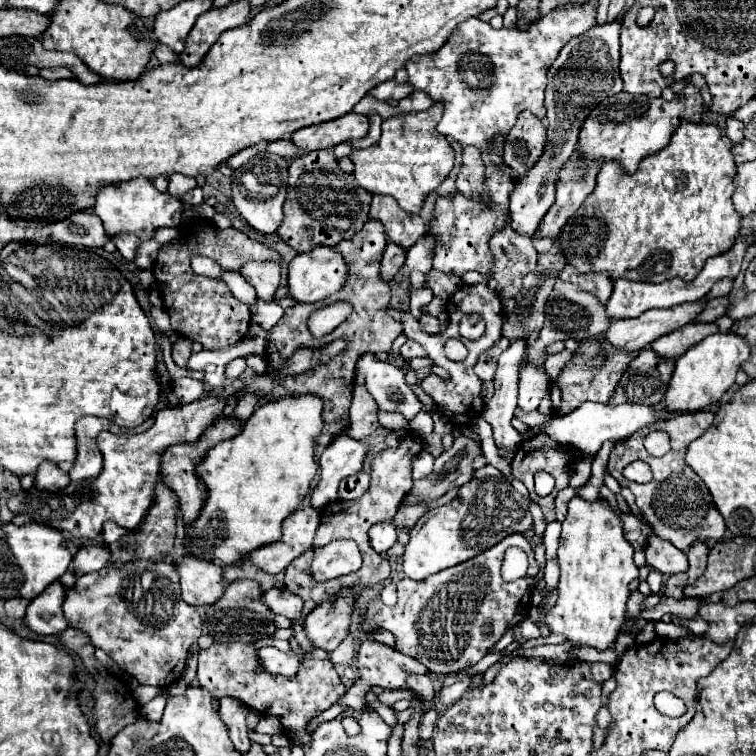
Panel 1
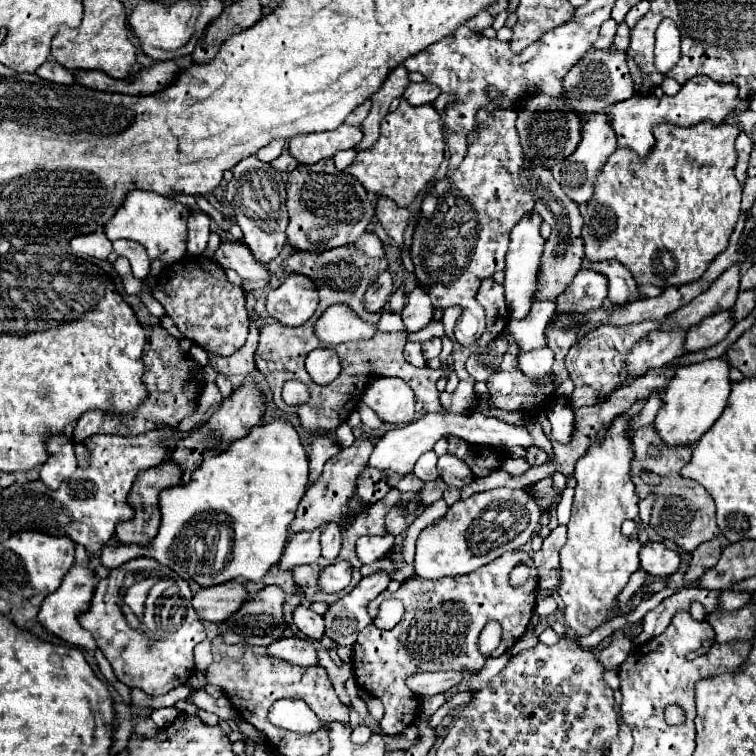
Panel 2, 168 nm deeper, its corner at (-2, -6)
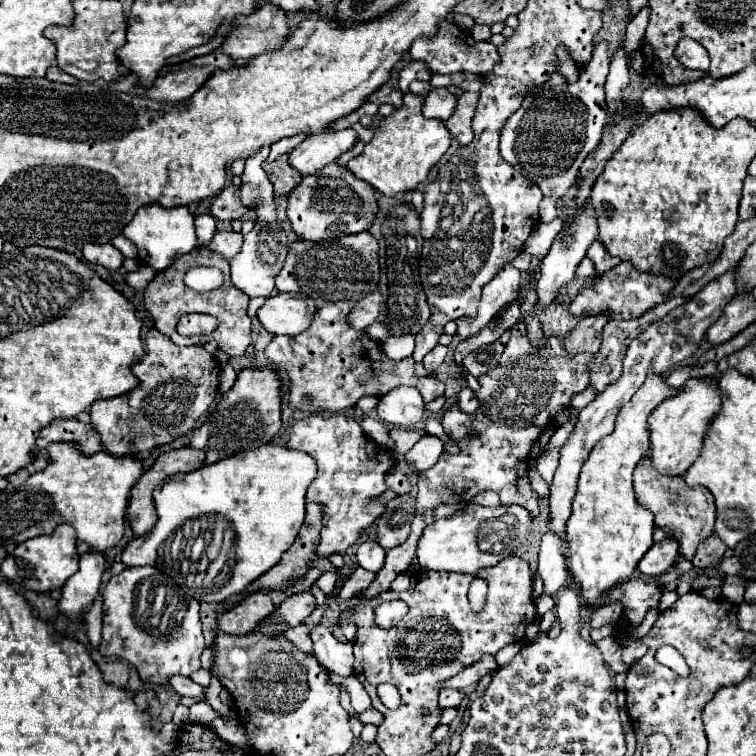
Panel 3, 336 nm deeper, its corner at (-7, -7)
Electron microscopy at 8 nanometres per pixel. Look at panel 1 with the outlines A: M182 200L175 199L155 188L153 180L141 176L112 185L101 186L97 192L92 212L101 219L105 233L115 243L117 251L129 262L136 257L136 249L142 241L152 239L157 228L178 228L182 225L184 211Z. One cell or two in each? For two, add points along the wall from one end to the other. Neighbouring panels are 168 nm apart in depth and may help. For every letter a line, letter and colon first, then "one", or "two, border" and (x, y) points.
A: two, border (111, 239), (117, 233), (130, 232), (140, 240)

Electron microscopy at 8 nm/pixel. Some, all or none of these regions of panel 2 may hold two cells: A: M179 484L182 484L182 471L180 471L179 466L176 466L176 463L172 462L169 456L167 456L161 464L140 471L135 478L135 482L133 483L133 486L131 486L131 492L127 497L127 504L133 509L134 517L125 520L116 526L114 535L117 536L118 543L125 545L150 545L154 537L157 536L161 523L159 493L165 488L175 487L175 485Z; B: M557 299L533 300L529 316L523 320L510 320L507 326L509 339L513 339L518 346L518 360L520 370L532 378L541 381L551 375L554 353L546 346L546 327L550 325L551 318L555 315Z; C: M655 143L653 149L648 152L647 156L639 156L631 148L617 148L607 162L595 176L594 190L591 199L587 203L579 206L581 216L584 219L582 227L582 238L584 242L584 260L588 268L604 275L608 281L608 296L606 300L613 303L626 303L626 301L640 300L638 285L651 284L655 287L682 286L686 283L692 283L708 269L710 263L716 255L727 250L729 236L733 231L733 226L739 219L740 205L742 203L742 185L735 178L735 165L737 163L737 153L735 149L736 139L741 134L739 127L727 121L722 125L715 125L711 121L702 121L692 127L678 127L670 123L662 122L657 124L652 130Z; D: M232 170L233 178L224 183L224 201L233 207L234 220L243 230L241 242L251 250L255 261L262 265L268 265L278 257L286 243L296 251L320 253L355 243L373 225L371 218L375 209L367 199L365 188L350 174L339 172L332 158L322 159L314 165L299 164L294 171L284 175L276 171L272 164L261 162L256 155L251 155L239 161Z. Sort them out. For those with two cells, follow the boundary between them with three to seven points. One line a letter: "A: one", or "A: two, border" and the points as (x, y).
A: one
B: two, border (546, 346), (532, 349), (519, 353)
C: two, border (586, 263), (588, 261), (602, 261), (615, 258), (628, 270), (638, 284)
D: two, border (285, 175), (285, 205), (287, 211), (285, 234), (287, 242)

